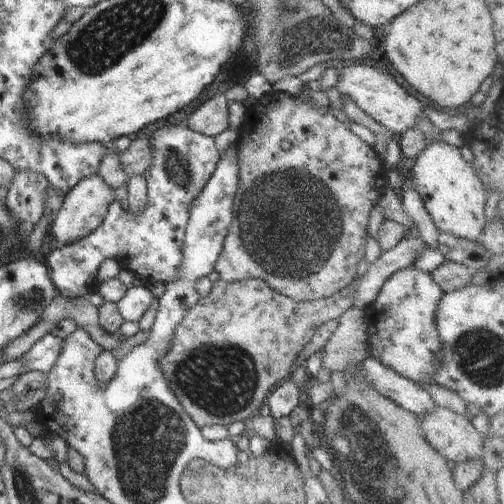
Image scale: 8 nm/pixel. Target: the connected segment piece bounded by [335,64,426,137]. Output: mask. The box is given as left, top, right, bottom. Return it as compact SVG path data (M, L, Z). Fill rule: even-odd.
M339 64L338 84L335 87L342 96L350 98L364 114L385 126L396 137L410 128L417 127L420 116L424 116L426 110L417 98L404 90L394 76L382 67L368 64Z

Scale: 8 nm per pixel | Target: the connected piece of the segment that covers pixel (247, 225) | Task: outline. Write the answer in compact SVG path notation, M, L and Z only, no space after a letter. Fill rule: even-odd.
M314 85L310 88L310 90L300 90L300 92L298 92L297 94L275 92L272 90L270 93L262 95L261 98L256 99L256 102L254 102L252 106L246 108L245 119L243 125L240 126L240 136L238 136L238 140L236 140L236 152L238 152L238 166L240 166L238 182L240 182L240 184L238 184L238 190L236 190L236 194L234 194L234 200L232 203L232 214L234 214L234 220L232 220L230 232L228 232L228 236L226 236L226 240L224 240L224 244L222 245L222 252L220 252L220 254L218 255L218 260L214 265L214 272L218 272L219 278L226 282L232 283L246 279L265 280L266 284L268 284L270 288L276 290L276 292L279 292L280 294L283 294L284 296L287 296L288 298L291 298L292 300L298 302L320 300L322 298L332 296L337 292L342 292L344 288L350 286L350 283L352 281L356 280L356 276L358 276L356 270L357 264L358 262L360 262L360 260L362 260L362 258L365 257L366 240L368 240L369 236L368 218L370 216L370 212L372 212L372 208L374 208L374 206L378 204L387 186L387 172L384 168L384 164L382 164L380 155L378 155L374 148L371 148L368 143L366 143L364 140L358 137L358 135L352 132L346 124L338 121L336 117L332 115L332 109L330 106L322 108L320 108L320 106L314 106L314 104L310 102L310 96L308 96L309 92L311 92L313 88Z

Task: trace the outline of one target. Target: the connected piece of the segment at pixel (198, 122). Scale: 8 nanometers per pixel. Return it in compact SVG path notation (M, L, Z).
M224 94L215 95L204 102L197 110L194 110L184 123L188 128L192 128L192 130L196 130L204 136L218 136L230 126L228 105L228 99Z

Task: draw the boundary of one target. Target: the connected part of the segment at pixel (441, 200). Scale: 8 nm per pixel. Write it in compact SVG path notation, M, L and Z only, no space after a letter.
M441 140L430 142L416 157L410 179L408 186L414 188L422 198L424 208L438 232L469 241L480 240L487 224L484 209L487 196L473 165L462 157L458 147Z

